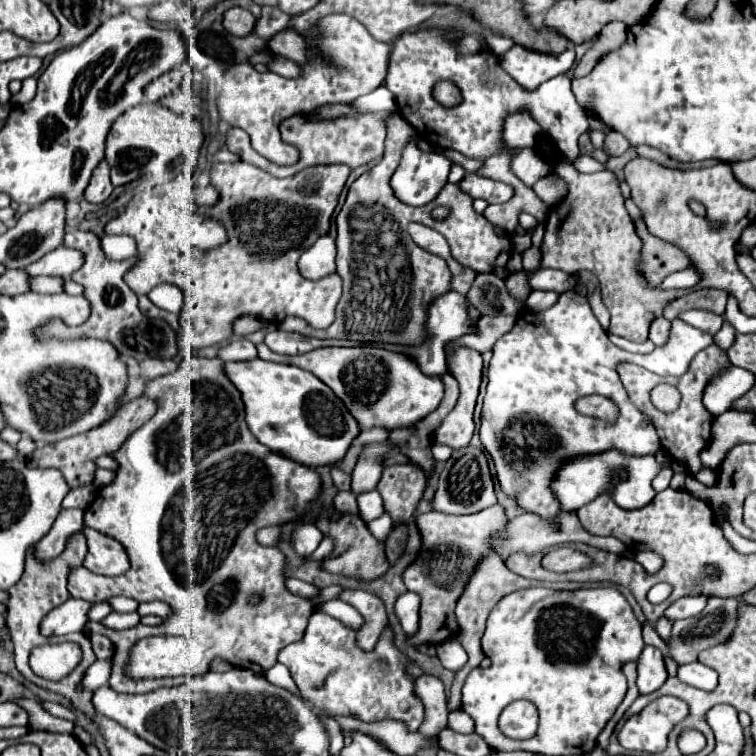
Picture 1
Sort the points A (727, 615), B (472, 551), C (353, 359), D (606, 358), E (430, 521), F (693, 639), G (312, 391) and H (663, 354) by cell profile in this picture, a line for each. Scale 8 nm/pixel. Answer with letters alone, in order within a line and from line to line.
A F
B E
C
D H
G

